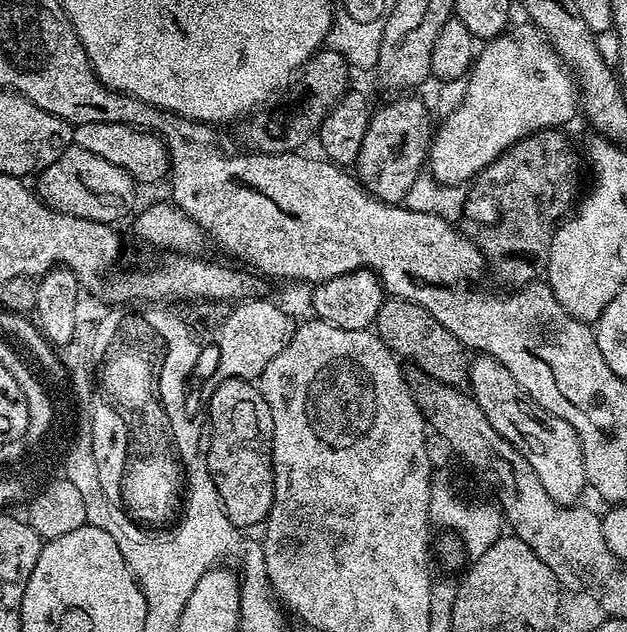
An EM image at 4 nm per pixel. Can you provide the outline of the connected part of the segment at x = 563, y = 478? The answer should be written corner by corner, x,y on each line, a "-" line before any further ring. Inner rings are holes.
478,355
469,365
468,391
473,401
487,414
487,422
507,438
531,462
531,470
539,474
539,482
543,482
543,490
555,498
557,504
576,505
581,491
586,491
585,467
583,466
583,446
579,442
579,434
563,422
563,418
555,418
543,406
526,396
523,386
511,378
511,370
503,366
494,356

